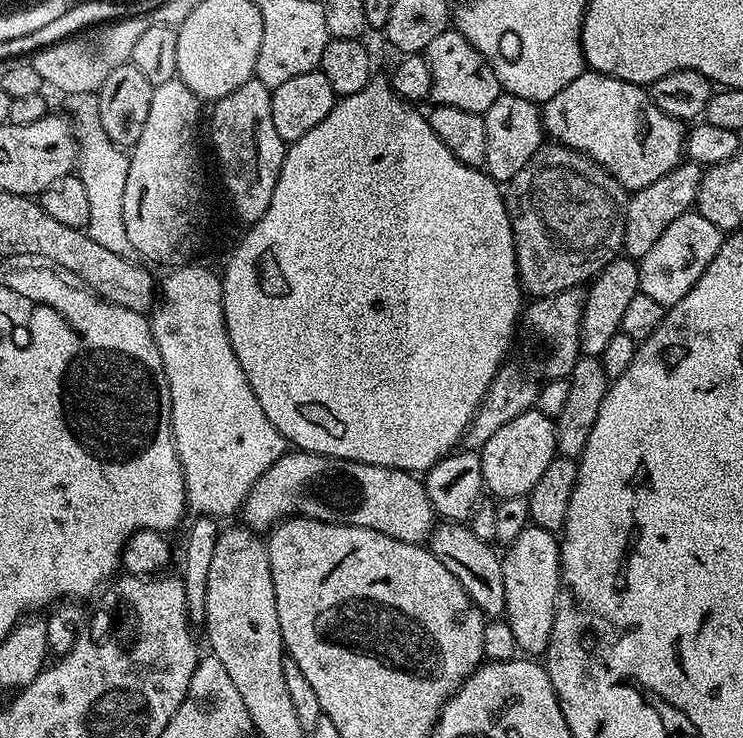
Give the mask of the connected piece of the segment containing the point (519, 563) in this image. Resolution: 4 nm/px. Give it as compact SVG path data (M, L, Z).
M529 526L514 538L512 544L503 549L502 582L506 582L506 606L503 619L508 620L508 628L512 631L512 640L521 648L523 655L528 658L540 658L547 653L550 642L550 630L556 624L556 599L560 593L560 540L557 533L547 532L544 528Z

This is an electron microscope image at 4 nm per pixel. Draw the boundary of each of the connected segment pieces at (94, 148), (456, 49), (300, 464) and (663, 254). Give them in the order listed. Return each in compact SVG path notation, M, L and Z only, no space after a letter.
M91 92L74 94L67 97L66 103L78 145L78 175L82 186L86 186L86 198L90 202L87 234L105 250L127 260L136 260L137 254L134 246L130 246L130 238L126 238L126 222L122 218L122 194L126 194L129 153L106 134L100 121L99 95Z
M449 30L438 34L438 38L434 38L434 42L430 42L426 49L426 59L432 79L431 99L436 104L482 114L490 110L490 106L494 106L494 102L502 94L500 80L494 70L461 32Z
M299 450L285 451L284 456L278 458L278 462L274 462L274 466L258 478L258 482L254 482L244 500L243 516L243 523L253 530L268 530L291 517L304 516L307 520L320 520L323 524L349 524L378 530L390 538L398 538L398 542L411 544L424 544L431 537L438 520L423 483L413 473Z
M695 210L682 213L666 226L661 237L650 246L650 252L639 257L641 292L650 294L654 302L665 306L678 303L696 287L706 266L714 262L714 254L718 254L723 241L724 236L714 222L706 222Z

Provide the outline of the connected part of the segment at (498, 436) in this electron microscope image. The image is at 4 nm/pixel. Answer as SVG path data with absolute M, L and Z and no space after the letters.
M536 408L518 414L518 418L513 418L495 434L490 434L484 447L479 449L478 455L484 487L489 493L493 492L500 500L527 496L534 490L534 486L538 486L538 478L546 474L546 466L550 466L550 462L558 455L555 419L542 414Z

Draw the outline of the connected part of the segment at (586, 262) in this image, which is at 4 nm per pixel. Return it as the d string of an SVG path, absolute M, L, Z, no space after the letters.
M555 142L545 143L534 154L534 158L525 168L518 170L514 178L507 181L506 191L504 192L504 205L508 207L508 217L512 223L512 233L514 234L514 246L516 247L516 275L520 278L520 287L525 293L529 292L529 297L539 298L541 296L553 296L562 290L579 288L587 285L593 278L599 276L600 272L611 260L621 255L624 247L624 217L626 209L625 197L622 195L622 189L609 172L604 171L599 166L587 166L588 168L575 168L572 164L585 163L586 157L580 152L575 152L573 148L567 148L564 144Z

